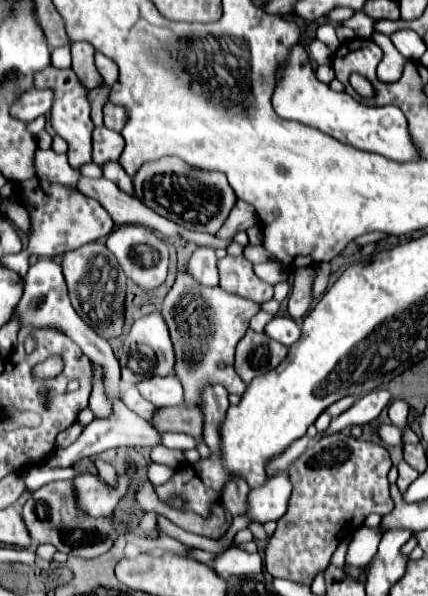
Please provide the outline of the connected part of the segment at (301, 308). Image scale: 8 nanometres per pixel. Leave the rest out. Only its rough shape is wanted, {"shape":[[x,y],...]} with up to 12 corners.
{"shape":[[313,268],[295,270],[289,296],[291,318],[313,304]]}

